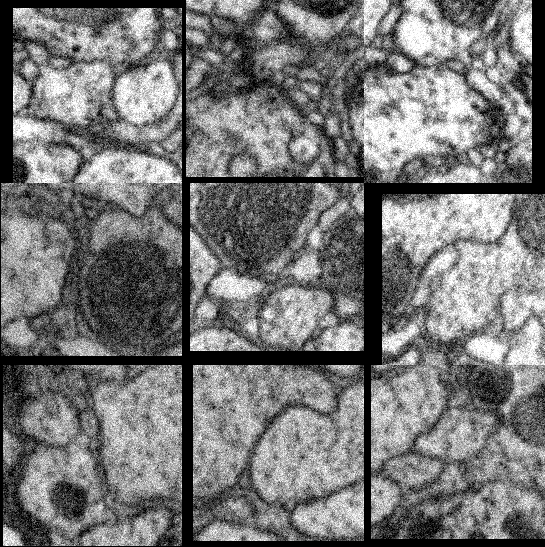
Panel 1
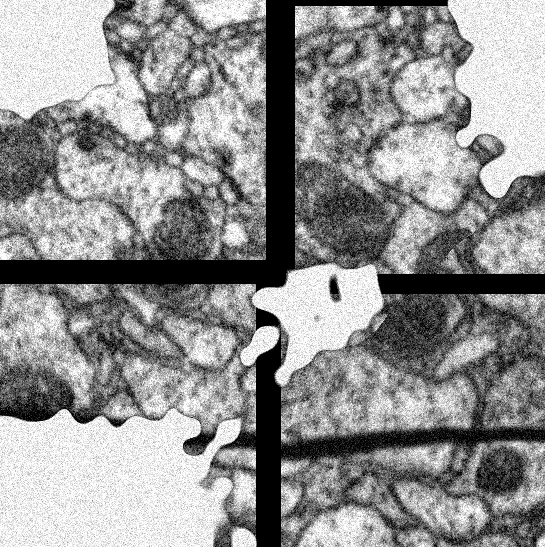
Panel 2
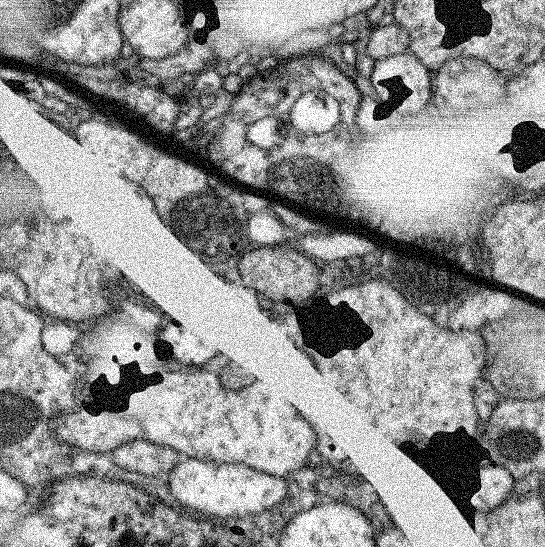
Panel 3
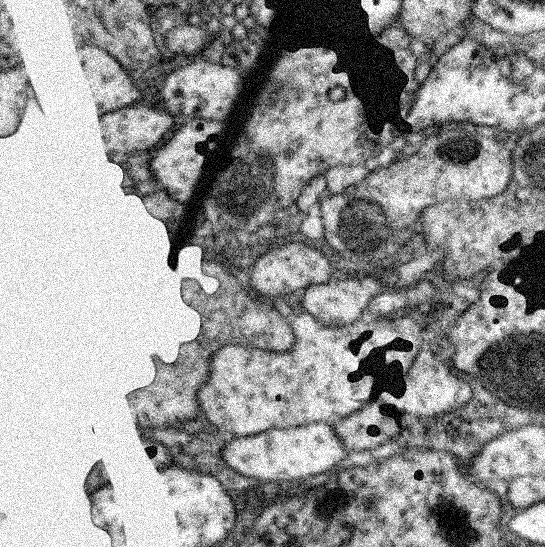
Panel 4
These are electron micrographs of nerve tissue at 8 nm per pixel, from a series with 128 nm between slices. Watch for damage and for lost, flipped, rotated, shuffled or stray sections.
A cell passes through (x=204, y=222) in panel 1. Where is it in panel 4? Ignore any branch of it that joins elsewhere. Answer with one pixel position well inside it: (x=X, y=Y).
(x=296, y=135)

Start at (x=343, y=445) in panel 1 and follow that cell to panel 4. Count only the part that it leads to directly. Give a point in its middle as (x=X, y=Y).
(x=334, y=373)

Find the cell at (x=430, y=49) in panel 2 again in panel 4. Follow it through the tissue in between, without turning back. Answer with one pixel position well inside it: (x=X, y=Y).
(x=187, y=40)

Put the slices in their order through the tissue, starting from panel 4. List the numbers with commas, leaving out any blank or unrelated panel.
4, 2, 3, 1

